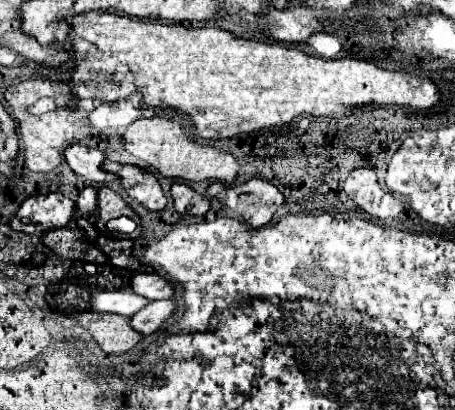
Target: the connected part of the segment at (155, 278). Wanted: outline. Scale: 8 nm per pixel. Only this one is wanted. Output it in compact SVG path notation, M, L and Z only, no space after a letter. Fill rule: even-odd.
M151 272L135 274L131 280L131 288L133 292L137 292L147 300L163 300L173 296L173 286L163 276L151 274Z

